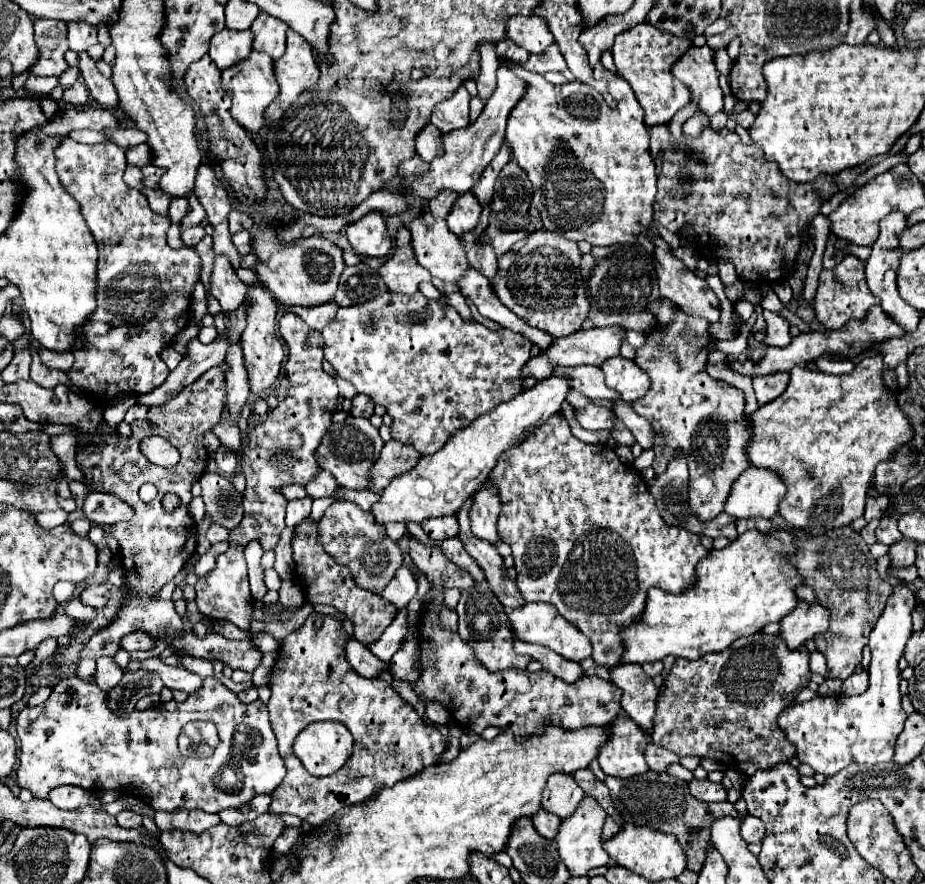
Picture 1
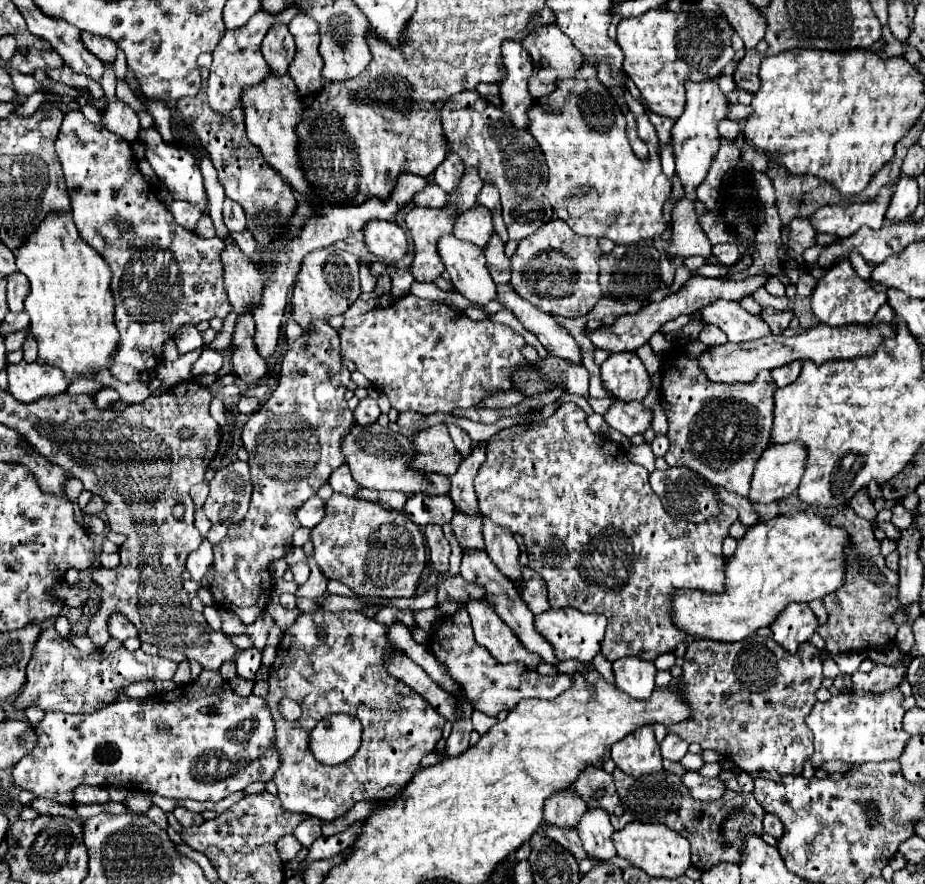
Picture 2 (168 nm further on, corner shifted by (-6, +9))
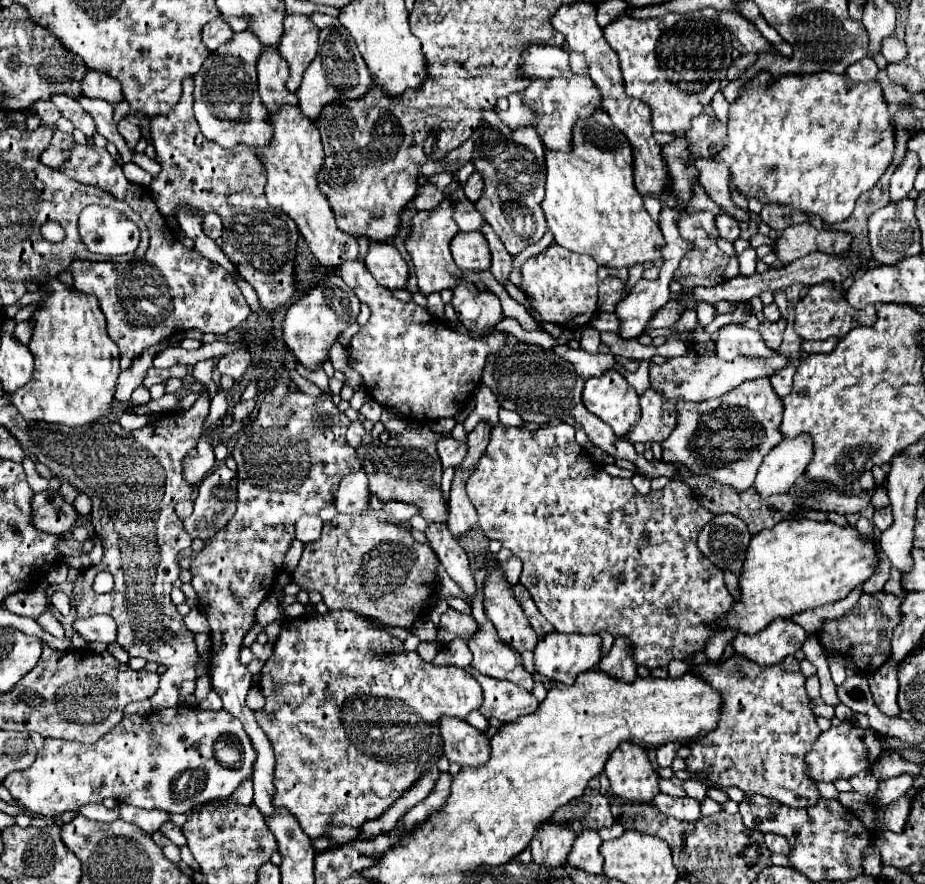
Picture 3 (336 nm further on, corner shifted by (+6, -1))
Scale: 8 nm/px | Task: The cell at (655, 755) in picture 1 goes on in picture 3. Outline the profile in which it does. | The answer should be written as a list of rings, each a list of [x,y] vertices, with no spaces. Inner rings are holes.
[[[668,743],[668,745],[662,745],[660,749],[656,749],[658,765],[660,767],[670,767],[674,757],[676,757],[676,753],[678,753],[678,749],[680,749],[680,745],[676,745],[676,743]]]

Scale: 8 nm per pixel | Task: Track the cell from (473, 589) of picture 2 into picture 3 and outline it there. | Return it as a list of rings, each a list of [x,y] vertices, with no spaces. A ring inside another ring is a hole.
[[[448,609],[442,615],[440,621],[440,633],[438,633],[438,641],[442,643],[450,643],[454,639],[470,639],[476,631],[478,631],[478,623],[472,615],[462,615],[454,609]]]

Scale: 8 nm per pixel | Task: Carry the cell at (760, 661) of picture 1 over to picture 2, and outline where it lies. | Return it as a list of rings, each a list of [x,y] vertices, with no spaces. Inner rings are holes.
[[[750,635],[736,643],[716,643],[708,639],[688,643],[682,663],[682,675],[672,687],[684,703],[690,707],[690,717],[682,723],[670,725],[668,733],[676,733],[686,743],[698,743],[702,749],[714,749],[716,753],[730,757],[750,777],[780,779],[784,773],[798,775],[804,759],[812,757],[812,731],[804,723],[804,715],[816,703],[816,689],[822,683],[820,651],[812,643],[802,643],[796,655],[790,655],[782,645],[764,635]]]

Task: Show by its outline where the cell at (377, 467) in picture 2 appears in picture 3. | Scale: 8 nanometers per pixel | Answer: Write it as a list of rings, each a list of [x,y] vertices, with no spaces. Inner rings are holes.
[[[408,423],[400,437],[390,437],[386,443],[376,441],[366,447],[358,447],[362,467],[370,475],[372,493],[380,495],[382,501],[402,501],[416,505],[420,515],[428,523],[446,523],[446,499],[440,487],[442,463],[436,451],[438,437],[432,433],[428,423]]]

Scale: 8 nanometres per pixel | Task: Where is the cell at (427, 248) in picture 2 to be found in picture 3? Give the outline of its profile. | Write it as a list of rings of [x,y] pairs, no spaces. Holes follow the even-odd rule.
[[[444,199],[436,209],[418,211],[414,215],[414,229],[412,229],[410,237],[406,239],[406,249],[412,257],[416,277],[418,277],[418,287],[424,295],[440,293],[444,289],[454,289],[458,285],[458,281],[466,281],[466,279],[458,277],[458,273],[462,269],[456,269],[456,263],[452,261],[452,253],[450,253],[450,241],[460,231],[452,215],[454,215],[452,199]]]

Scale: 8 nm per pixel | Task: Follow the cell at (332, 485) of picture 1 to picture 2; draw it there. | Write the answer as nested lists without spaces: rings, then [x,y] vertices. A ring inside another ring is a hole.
[[[344,463],[342,467],[334,469],[330,479],[328,479],[328,485],[336,491],[336,493],[344,493],[344,495],[354,495],[354,491],[358,489],[358,483],[352,479],[350,475],[350,469],[348,465]]]

